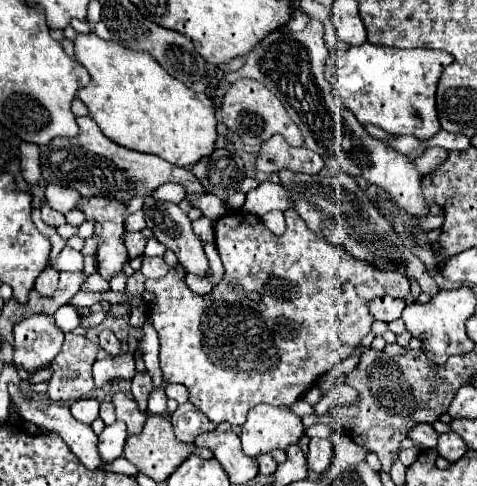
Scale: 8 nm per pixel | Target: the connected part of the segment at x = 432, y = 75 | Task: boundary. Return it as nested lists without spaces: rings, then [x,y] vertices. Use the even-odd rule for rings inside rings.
[[[366,41],[358,47],[348,47],[342,55],[330,51],[326,59],[326,79],[332,85],[332,93],[356,115],[362,125],[372,123],[392,135],[416,135],[420,139],[430,139],[440,131],[436,113],[436,83],[444,67],[450,63],[452,55],[440,49],[396,49]]]

